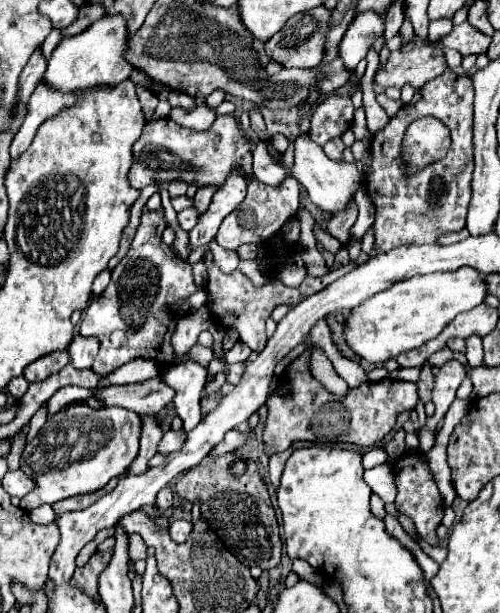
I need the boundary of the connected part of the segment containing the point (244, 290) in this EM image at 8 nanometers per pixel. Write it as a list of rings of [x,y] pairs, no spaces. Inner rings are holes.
[[[211,241],[211,253],[213,253],[213,259],[211,263],[207,261],[207,267],[209,267],[209,281],[205,283],[205,291],[207,291],[207,305],[215,317],[215,321],[225,327],[225,325],[233,325],[237,327],[239,335],[241,335],[241,341],[251,347],[251,351],[255,353],[261,353],[261,349],[265,347],[265,341],[267,341],[267,335],[265,335],[265,321],[269,319],[269,315],[273,313],[273,309],[281,303],[287,303],[287,305],[295,305],[299,303],[303,297],[309,297],[313,293],[319,293],[321,289],[325,289],[327,285],[331,285],[335,279],[339,279],[341,275],[349,273],[353,267],[365,263],[369,259],[369,253],[363,253],[359,255],[357,263],[355,261],[349,261],[345,267],[337,269],[337,271],[331,271],[323,277],[305,277],[303,283],[299,287],[293,287],[293,289],[287,289],[275,275],[269,277],[269,283],[263,285],[263,287],[255,287],[247,275],[243,275],[241,271],[235,271],[237,265],[239,265],[239,257],[235,251],[227,251],[223,247],[217,245],[217,241]],[[217,261],[217,265],[213,263]],[[225,273],[231,273],[231,275],[225,275]]]

